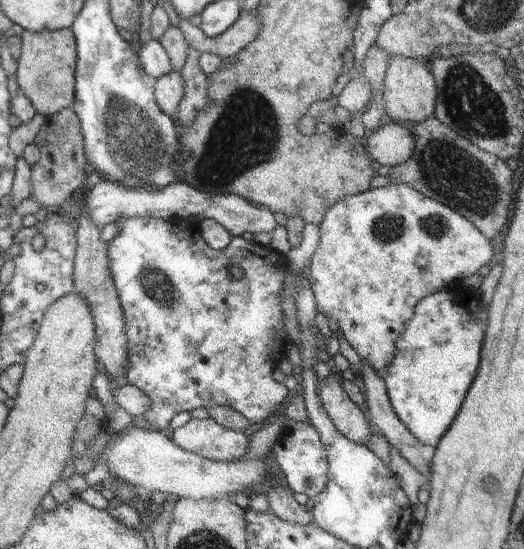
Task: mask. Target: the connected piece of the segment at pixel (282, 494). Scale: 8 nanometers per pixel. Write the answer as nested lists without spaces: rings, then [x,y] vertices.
[[[281,485],[268,492],[267,500],[270,511],[274,512],[280,520],[306,526],[313,523],[313,514],[309,505],[301,506],[296,502],[292,492]]]

